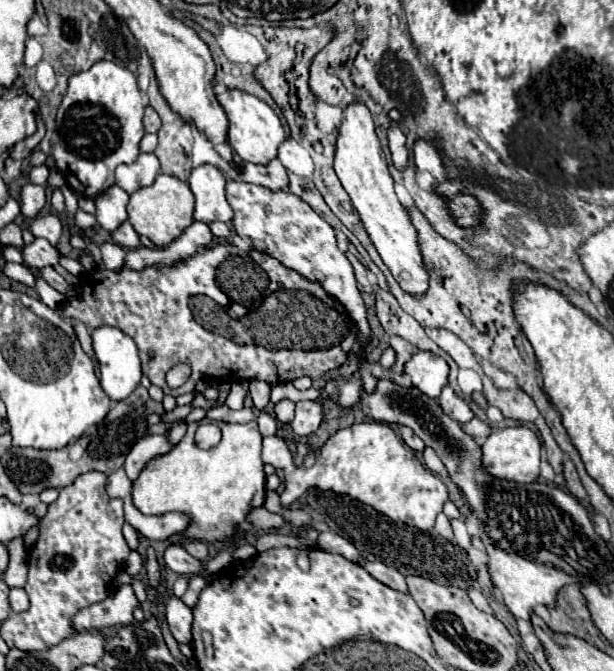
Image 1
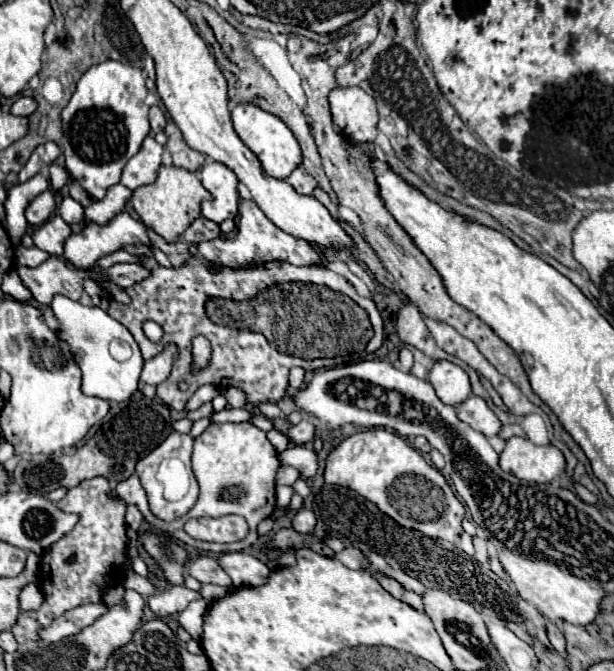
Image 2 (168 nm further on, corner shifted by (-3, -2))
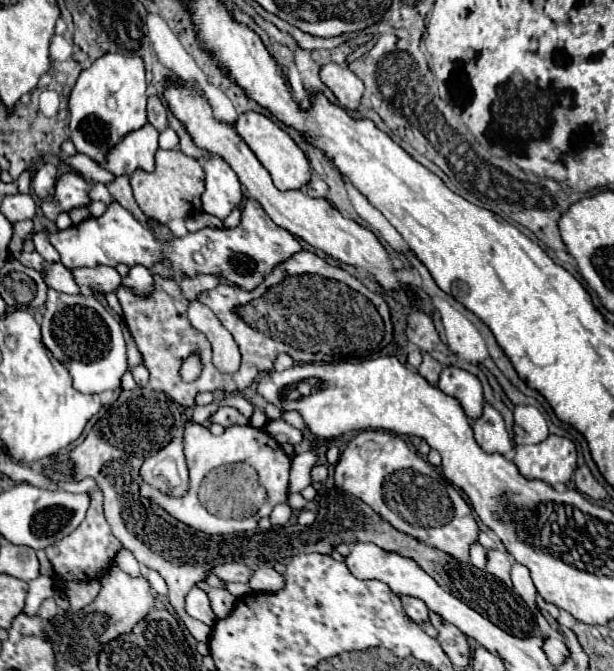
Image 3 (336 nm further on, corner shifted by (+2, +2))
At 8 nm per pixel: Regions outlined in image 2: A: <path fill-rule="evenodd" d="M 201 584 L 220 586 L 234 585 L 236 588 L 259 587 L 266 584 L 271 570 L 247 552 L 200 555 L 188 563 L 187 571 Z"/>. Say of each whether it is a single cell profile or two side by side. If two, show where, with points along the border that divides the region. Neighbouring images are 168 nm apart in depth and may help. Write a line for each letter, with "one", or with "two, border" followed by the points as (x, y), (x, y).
A: two, border (217, 556), (217, 562), (233, 584)

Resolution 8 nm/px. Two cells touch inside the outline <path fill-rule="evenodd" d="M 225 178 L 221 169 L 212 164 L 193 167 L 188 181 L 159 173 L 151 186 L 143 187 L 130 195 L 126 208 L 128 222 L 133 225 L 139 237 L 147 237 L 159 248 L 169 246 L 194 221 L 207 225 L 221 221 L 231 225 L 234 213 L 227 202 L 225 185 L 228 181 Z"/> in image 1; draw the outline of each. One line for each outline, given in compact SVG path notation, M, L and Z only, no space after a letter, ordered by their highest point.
M212 164L193 167L188 178L189 187L194 195L194 221L211 224L221 221L231 225L234 216L227 202L225 185L228 182L221 169Z
M159 173L151 186L143 187L130 195L126 208L128 222L133 225L139 237L145 236L154 246L166 248L194 222L194 202L188 181Z

